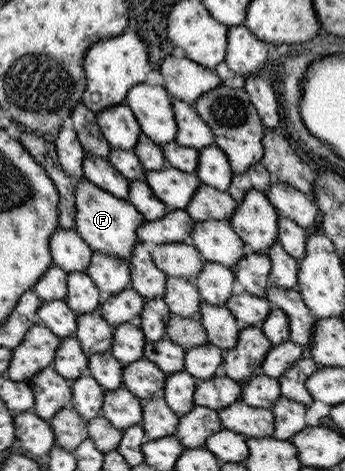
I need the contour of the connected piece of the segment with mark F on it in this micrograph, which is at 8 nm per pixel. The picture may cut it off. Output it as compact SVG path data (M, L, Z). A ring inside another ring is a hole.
M86 179L78 180L75 184L75 233L88 244L92 251L114 255L128 262L132 247L139 243L137 230L145 223L143 216L130 202L117 199Z

